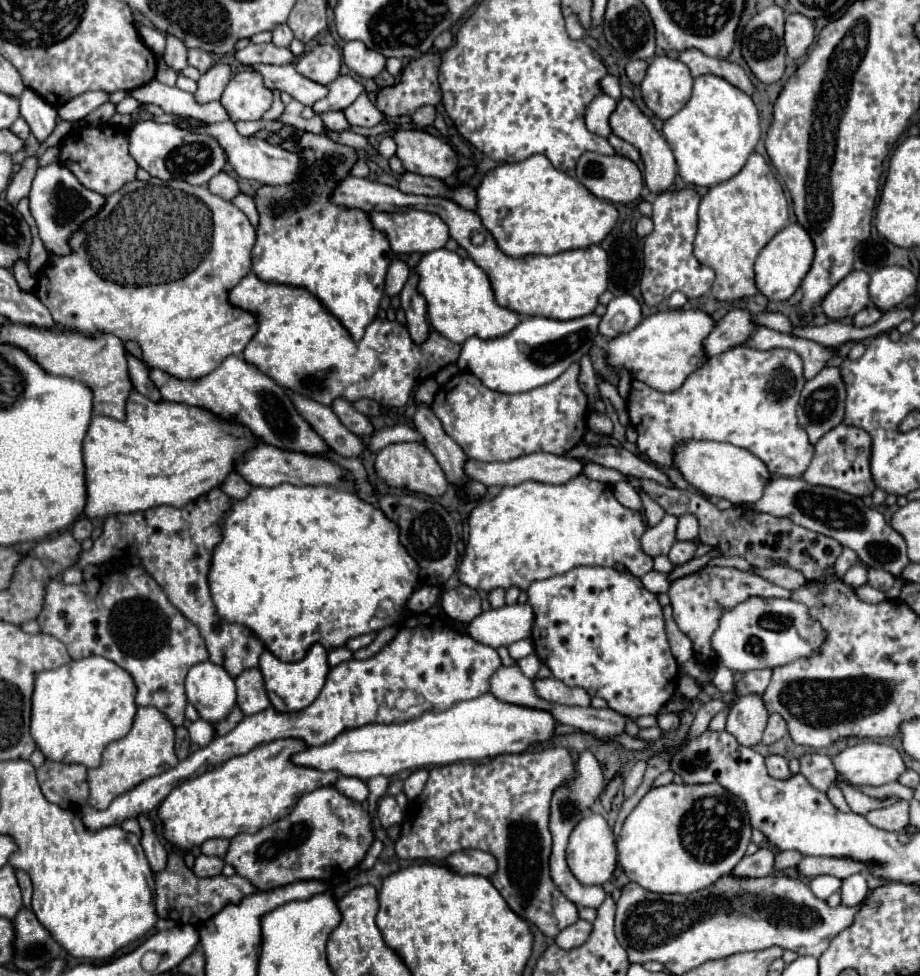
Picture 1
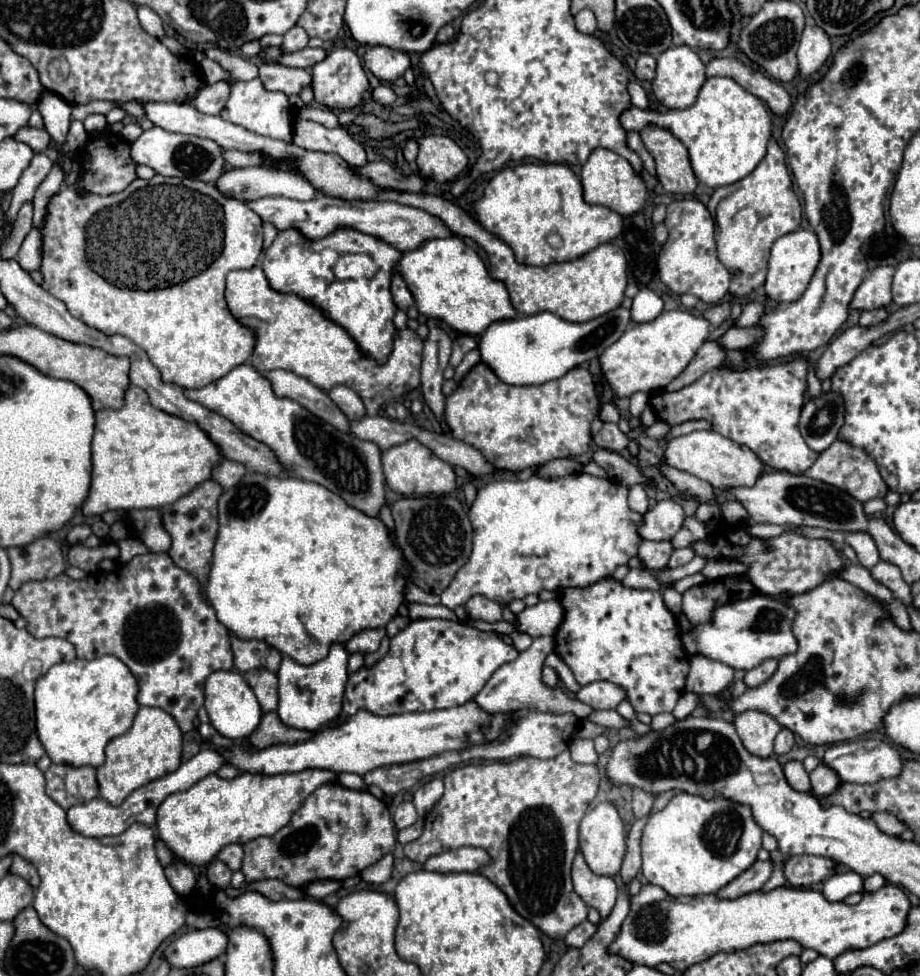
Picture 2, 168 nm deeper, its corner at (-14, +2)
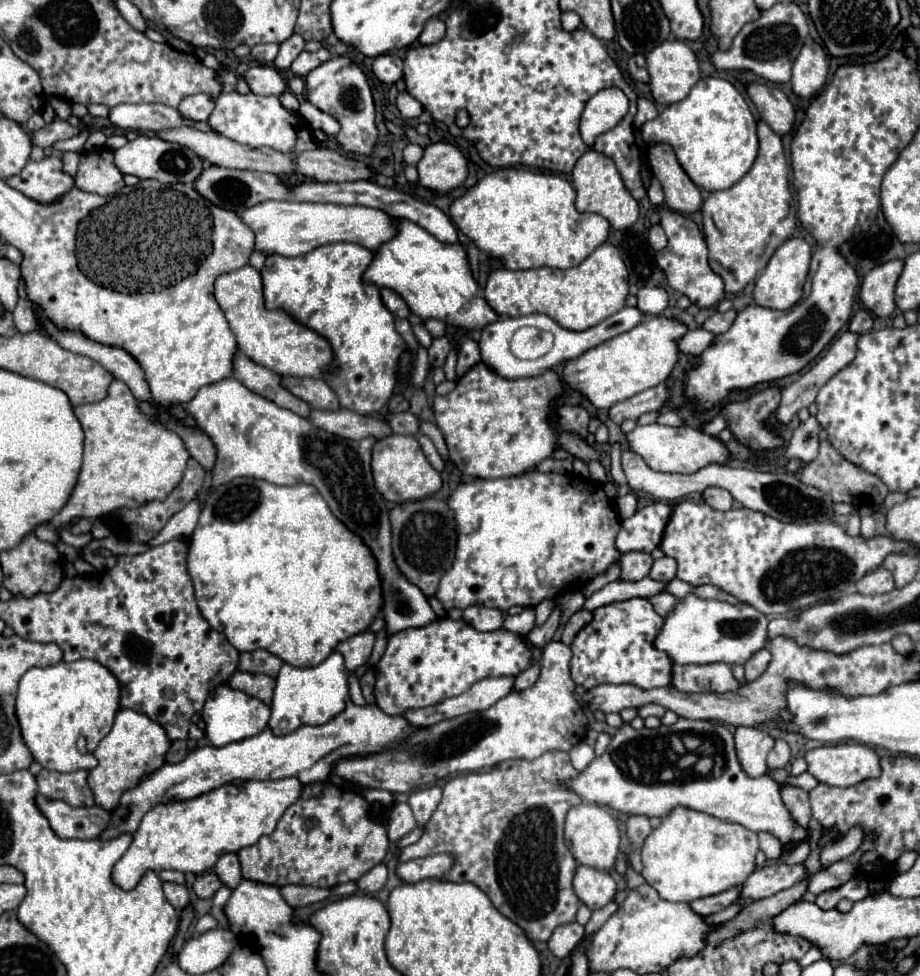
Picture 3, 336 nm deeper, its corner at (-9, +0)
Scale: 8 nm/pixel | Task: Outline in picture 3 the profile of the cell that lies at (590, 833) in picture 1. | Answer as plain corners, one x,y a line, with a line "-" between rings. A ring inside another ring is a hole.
577,805
569,809
567,819
565,819
565,841
577,863
599,869
599,871
609,871
615,863
615,857
619,853
619,827
617,821
609,815
607,809
601,805

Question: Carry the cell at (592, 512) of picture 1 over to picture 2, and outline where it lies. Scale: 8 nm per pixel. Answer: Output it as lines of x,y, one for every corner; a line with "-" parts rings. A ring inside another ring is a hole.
588,473
568,477
534,475
526,481
504,479
482,485
468,511
474,527
470,559
462,569
458,569
448,589
440,595
442,605
454,609
474,595
484,595
494,603
508,605
514,599
524,599
530,593
538,595
544,589
590,587
610,577
618,565
626,565
628,559
638,553
638,545
642,543
636,533
642,515
628,507
626,497
628,487

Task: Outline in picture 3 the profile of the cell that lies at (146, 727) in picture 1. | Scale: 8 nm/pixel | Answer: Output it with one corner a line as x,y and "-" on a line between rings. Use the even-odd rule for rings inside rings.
121,709
115,717
113,729
105,739
101,739
101,743
93,751
99,765
89,771
87,783
95,795
95,803
107,811
117,809
119,799
125,791
137,787
141,779
149,777
153,771
159,771
165,765
165,755
169,747
171,747
171,741
165,735
165,729
157,721
137,711

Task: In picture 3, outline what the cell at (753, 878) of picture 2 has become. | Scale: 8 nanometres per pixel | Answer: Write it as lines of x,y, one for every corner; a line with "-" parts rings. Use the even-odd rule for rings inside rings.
731,887
729,891
723,891
723,893
717,893
717,895
709,895
709,897
697,899
697,901
691,903
691,907
699,915
707,917
707,915
713,915
713,913
729,907
731,903
739,901
739,895
741,895
741,887

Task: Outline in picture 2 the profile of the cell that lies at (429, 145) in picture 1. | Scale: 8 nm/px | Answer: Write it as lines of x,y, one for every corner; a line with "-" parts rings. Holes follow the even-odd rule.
430,135
420,139
416,163
424,179
446,183
454,181
468,167
468,157
450,137

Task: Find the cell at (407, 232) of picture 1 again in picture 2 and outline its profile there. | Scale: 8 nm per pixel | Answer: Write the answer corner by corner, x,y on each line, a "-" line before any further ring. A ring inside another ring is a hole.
264,197
258,201
250,201
248,207
260,215
262,221
272,223
278,231
296,229
302,237
318,241
330,233
334,233
338,227
350,227
360,233
372,235
388,245
392,245
398,251
414,249
422,237
450,237
450,229
434,215
428,215
422,209
400,205
394,201
346,201
340,197
316,197
314,201
296,201
288,197

